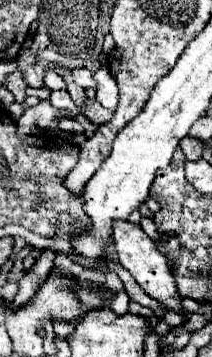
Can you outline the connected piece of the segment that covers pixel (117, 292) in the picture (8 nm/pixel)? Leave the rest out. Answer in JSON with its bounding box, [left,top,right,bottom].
[53,254,129,314]

